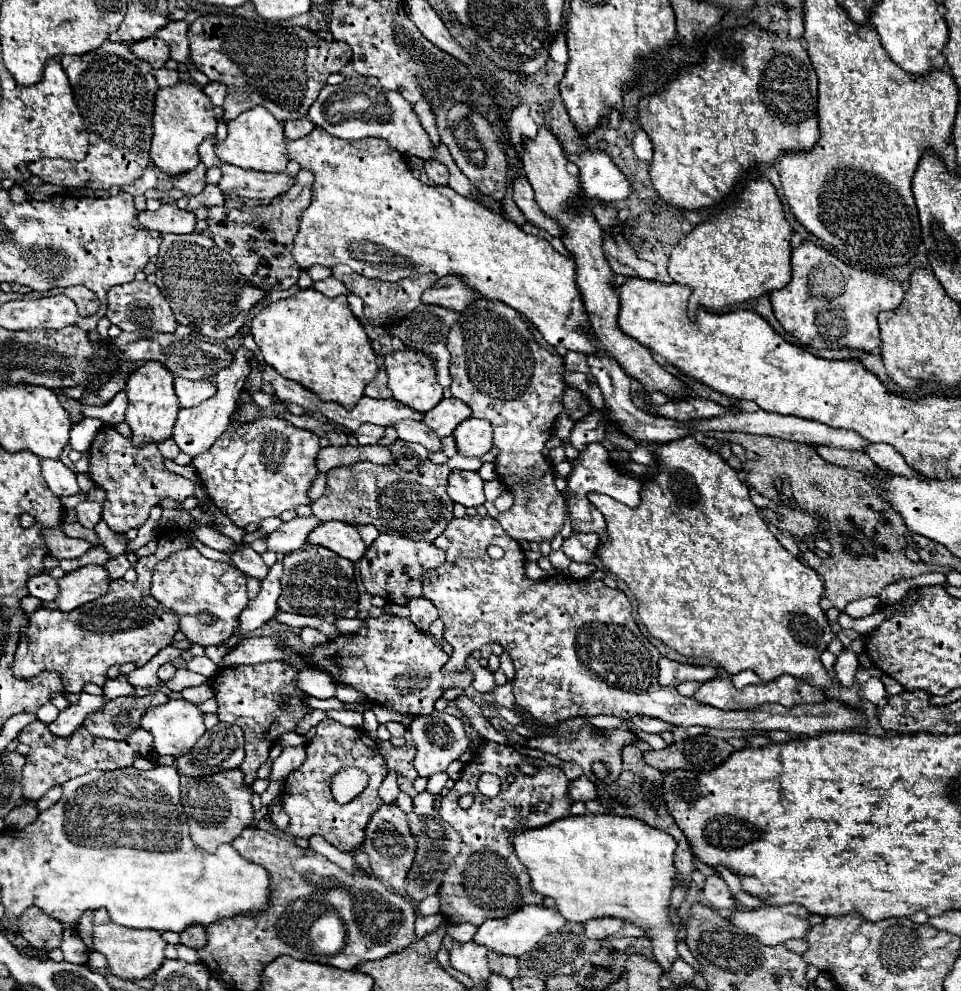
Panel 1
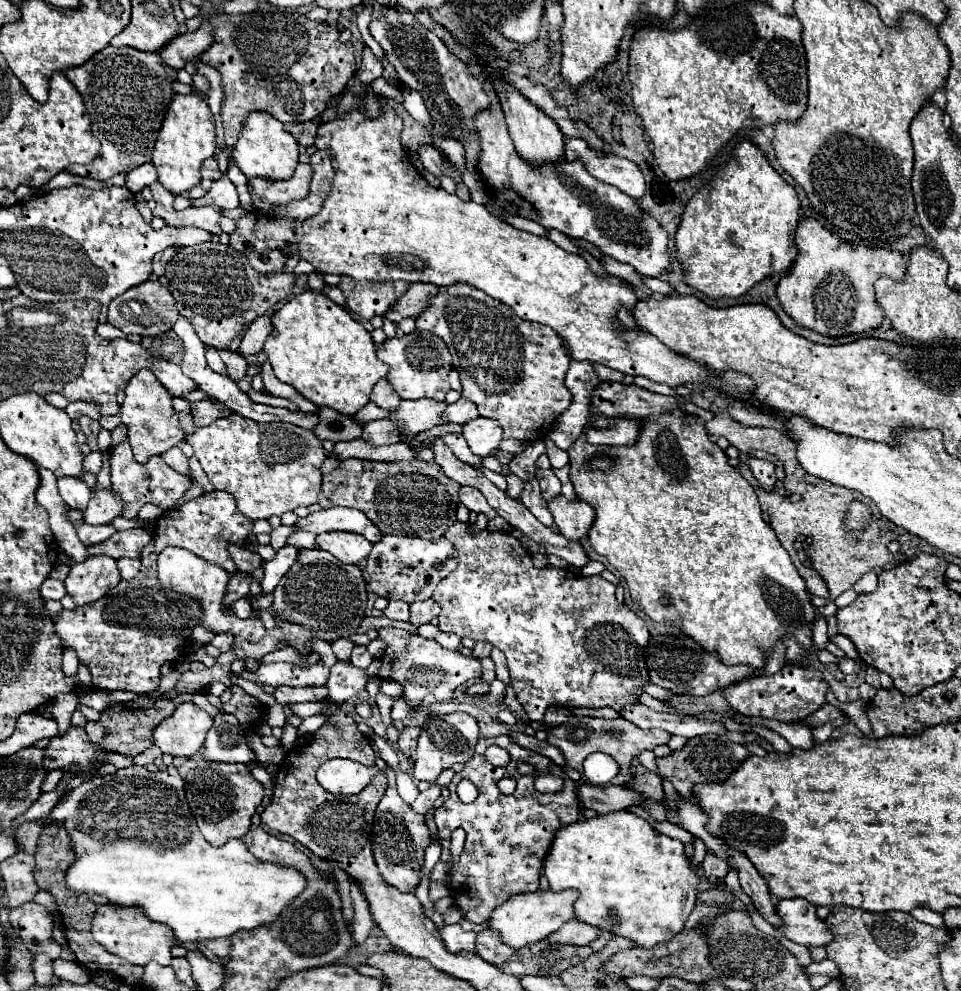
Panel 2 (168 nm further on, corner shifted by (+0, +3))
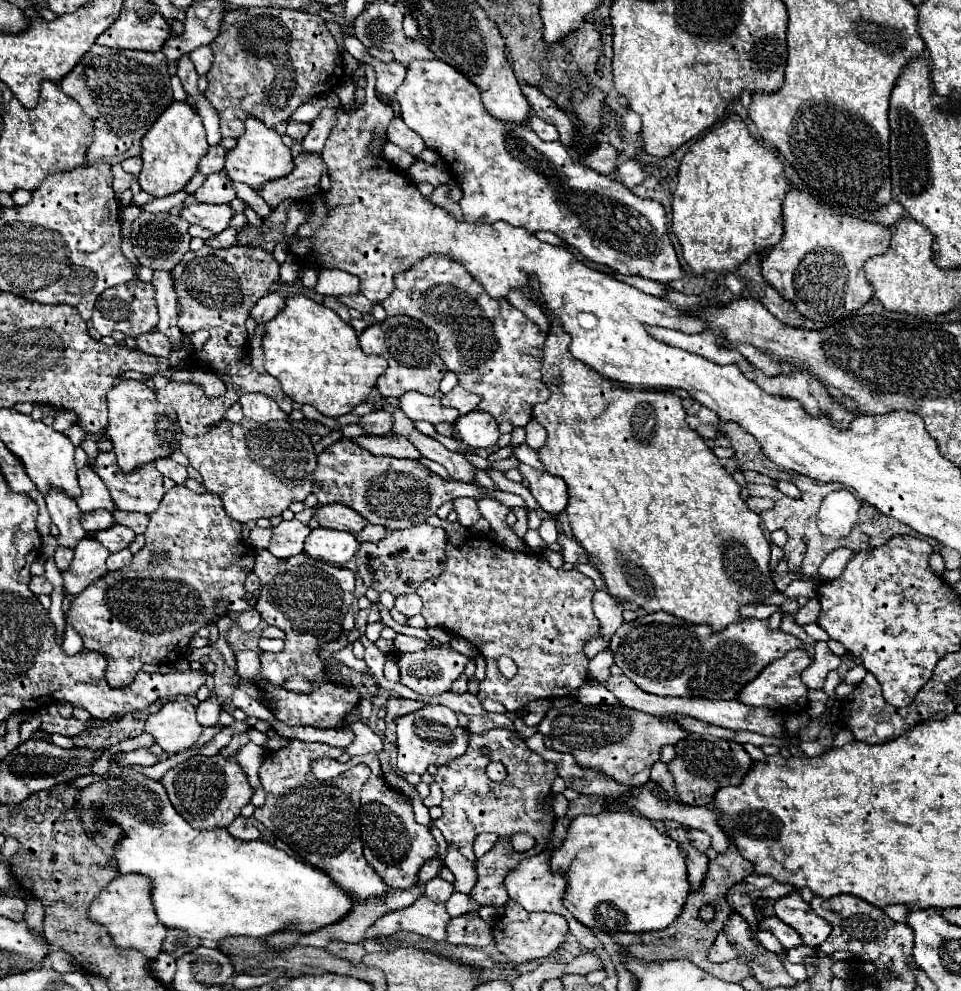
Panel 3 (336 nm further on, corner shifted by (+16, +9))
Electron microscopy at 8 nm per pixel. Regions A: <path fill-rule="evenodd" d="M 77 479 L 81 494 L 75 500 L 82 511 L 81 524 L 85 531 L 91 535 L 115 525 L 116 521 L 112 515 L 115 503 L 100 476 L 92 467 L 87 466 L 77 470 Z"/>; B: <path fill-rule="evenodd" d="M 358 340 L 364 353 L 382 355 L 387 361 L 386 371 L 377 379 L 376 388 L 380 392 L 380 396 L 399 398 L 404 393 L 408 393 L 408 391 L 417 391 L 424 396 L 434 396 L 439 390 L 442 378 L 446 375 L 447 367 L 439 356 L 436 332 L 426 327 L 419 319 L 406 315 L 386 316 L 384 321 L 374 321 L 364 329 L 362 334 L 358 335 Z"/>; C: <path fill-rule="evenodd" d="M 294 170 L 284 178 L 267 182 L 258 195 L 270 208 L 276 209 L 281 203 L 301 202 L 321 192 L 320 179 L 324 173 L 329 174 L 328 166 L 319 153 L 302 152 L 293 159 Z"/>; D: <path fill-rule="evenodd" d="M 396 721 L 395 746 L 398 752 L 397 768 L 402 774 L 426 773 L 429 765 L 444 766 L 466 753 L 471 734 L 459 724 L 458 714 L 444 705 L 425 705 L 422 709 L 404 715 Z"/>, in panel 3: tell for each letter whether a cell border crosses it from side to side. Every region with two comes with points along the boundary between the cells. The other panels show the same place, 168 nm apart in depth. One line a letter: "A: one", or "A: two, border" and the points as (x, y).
A: two, border (111, 512), (100, 508), (82, 514)
B: one
C: one
D: one

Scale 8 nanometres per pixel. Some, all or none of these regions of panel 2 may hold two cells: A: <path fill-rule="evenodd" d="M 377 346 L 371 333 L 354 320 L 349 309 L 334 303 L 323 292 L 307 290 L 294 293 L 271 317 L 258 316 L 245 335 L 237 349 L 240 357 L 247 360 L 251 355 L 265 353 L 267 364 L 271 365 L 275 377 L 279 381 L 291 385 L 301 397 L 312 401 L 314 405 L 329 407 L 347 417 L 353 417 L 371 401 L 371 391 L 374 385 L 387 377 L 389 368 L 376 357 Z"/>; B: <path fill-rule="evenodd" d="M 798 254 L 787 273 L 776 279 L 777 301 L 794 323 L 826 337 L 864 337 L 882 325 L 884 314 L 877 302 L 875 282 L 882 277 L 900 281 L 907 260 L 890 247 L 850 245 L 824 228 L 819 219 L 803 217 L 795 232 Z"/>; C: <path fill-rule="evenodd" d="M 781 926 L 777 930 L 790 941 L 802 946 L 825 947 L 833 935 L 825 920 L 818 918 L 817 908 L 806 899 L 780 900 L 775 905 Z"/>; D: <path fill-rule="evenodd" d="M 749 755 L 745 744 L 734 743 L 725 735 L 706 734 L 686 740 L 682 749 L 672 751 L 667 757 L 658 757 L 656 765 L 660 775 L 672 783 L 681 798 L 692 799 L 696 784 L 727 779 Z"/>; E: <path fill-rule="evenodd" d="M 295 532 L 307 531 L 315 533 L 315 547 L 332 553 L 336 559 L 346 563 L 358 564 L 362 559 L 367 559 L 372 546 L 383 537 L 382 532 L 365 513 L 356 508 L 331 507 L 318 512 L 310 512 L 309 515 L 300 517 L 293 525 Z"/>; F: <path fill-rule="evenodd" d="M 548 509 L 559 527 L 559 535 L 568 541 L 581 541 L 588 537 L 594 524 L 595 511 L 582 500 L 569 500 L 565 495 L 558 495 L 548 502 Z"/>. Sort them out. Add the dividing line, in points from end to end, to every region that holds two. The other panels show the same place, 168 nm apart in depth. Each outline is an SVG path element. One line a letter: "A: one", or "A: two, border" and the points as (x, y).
A: two, border (271, 317), (271, 330), (262, 345), (263, 351)
B: one
C: one
D: one
E: two, border (317, 536), (321, 532), (329, 530), (350, 530), (362, 534), (372, 544)
F: one

